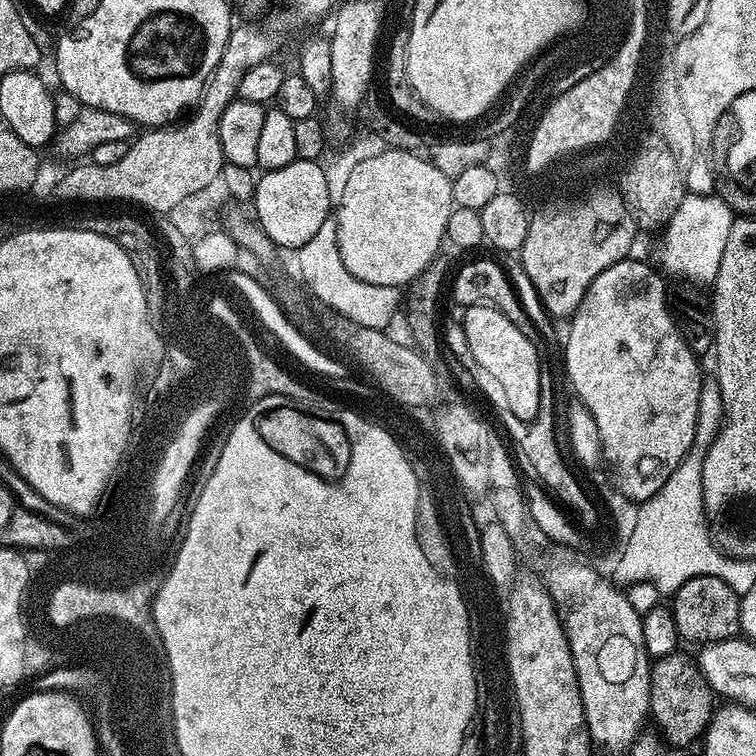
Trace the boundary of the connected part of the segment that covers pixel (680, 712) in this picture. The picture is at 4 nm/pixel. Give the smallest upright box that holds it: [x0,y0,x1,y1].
[650,650,714,749]

